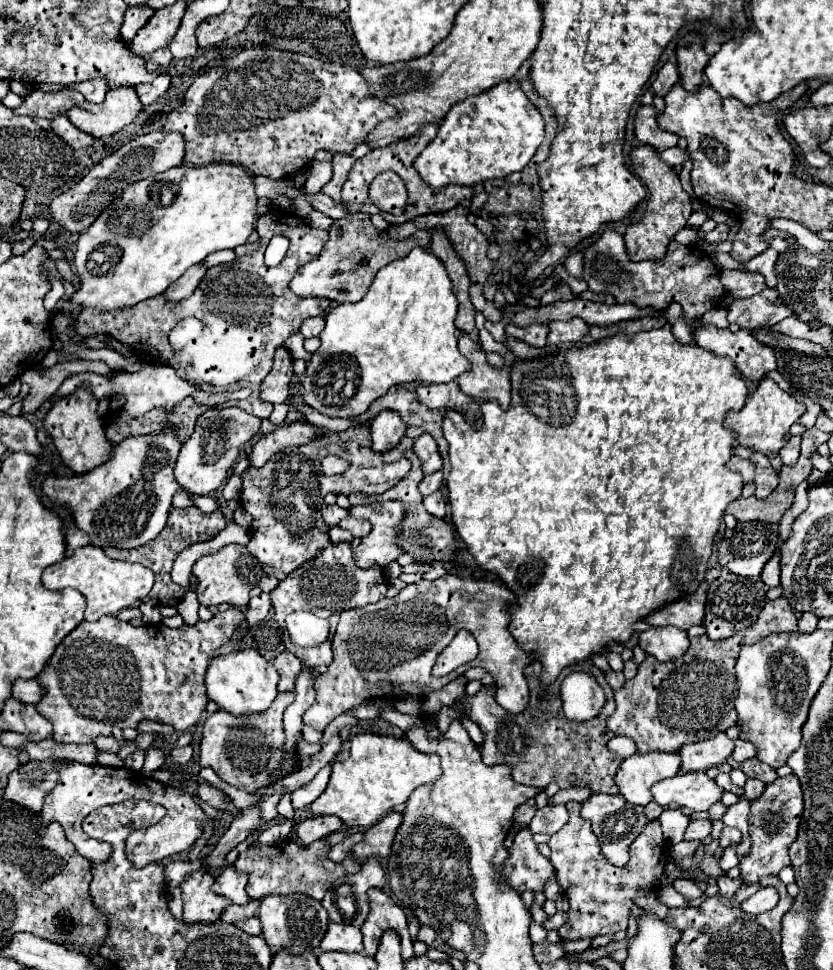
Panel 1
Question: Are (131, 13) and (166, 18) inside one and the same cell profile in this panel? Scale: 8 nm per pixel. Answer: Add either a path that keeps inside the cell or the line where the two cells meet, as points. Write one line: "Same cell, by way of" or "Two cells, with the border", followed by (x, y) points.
Two cells, with the border (128, 44), (134, 39), (134, 36), (136, 36), (136, 34), (138, 34), (140, 30), (143, 30), (146, 27), (146, 24), (152, 19), (153, 11)

